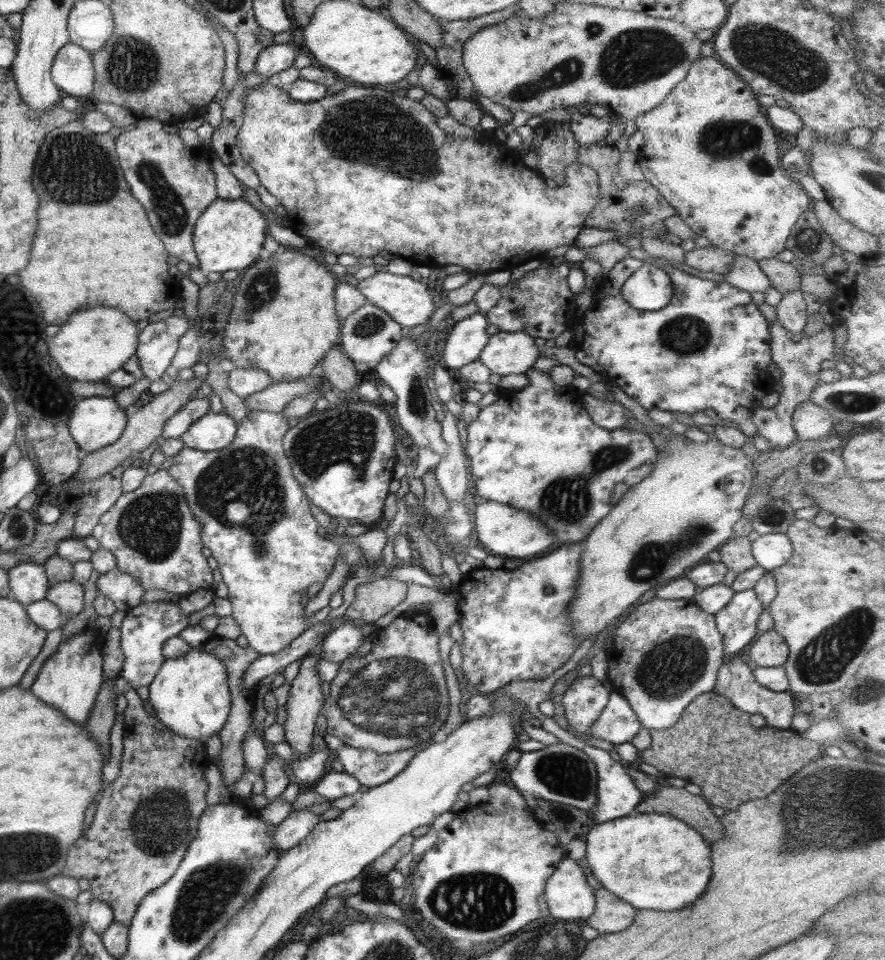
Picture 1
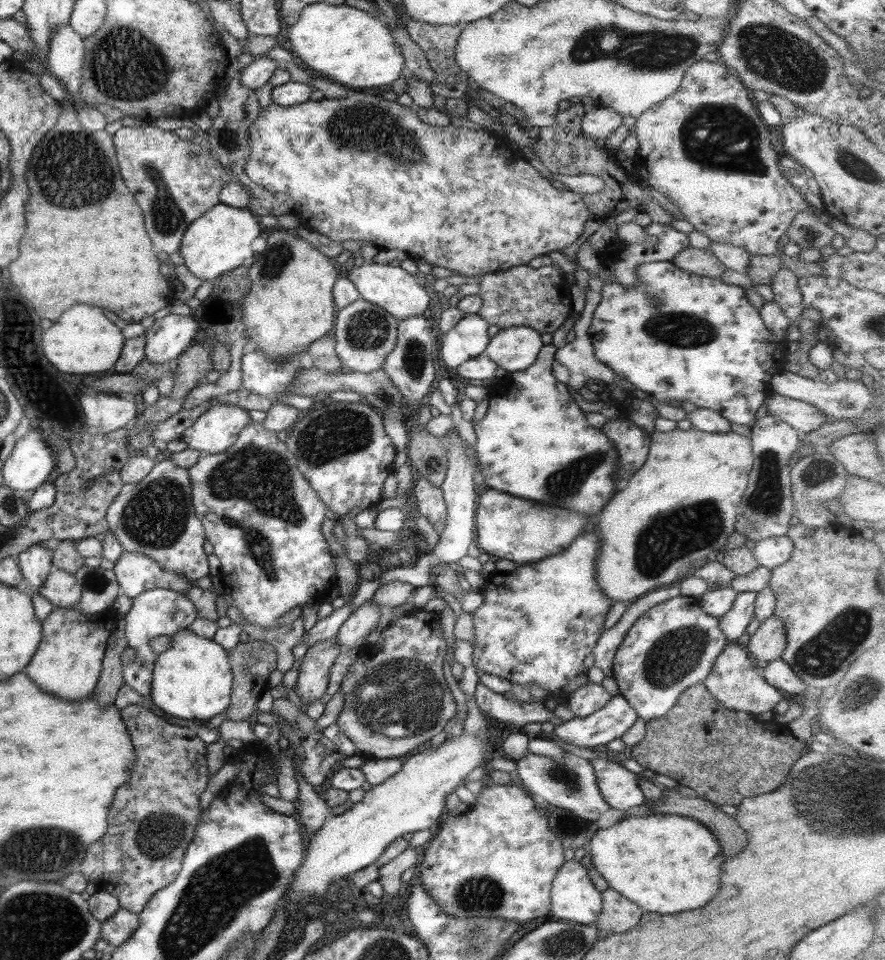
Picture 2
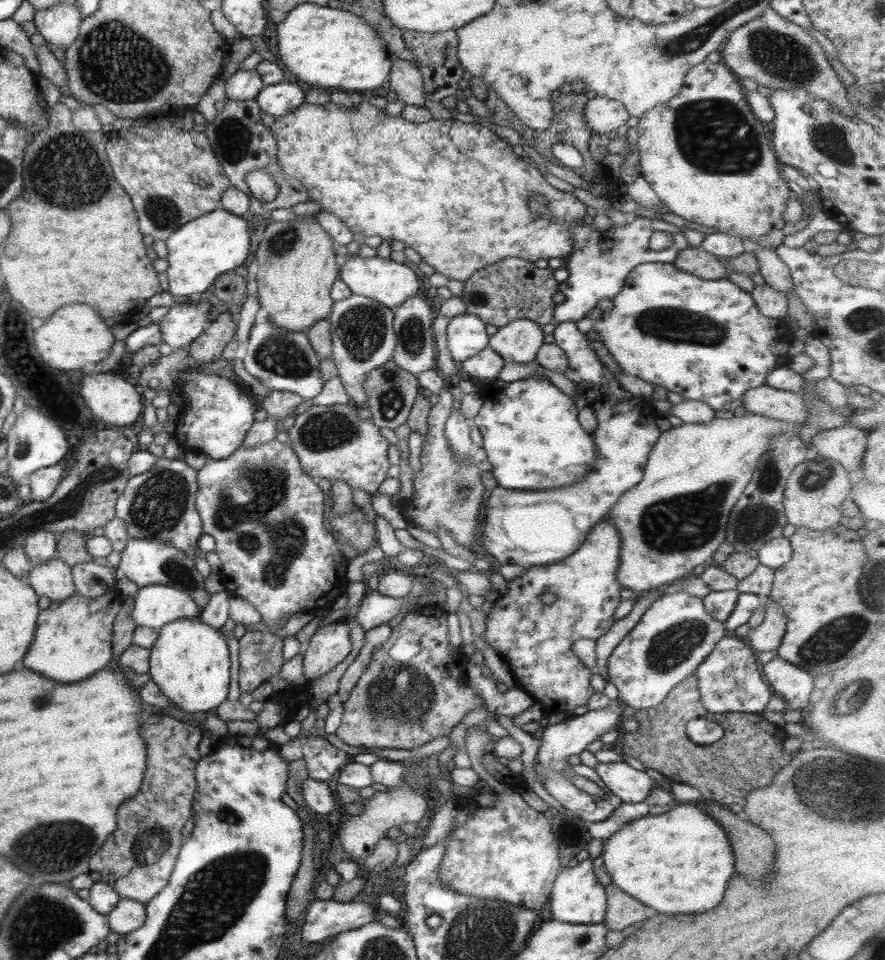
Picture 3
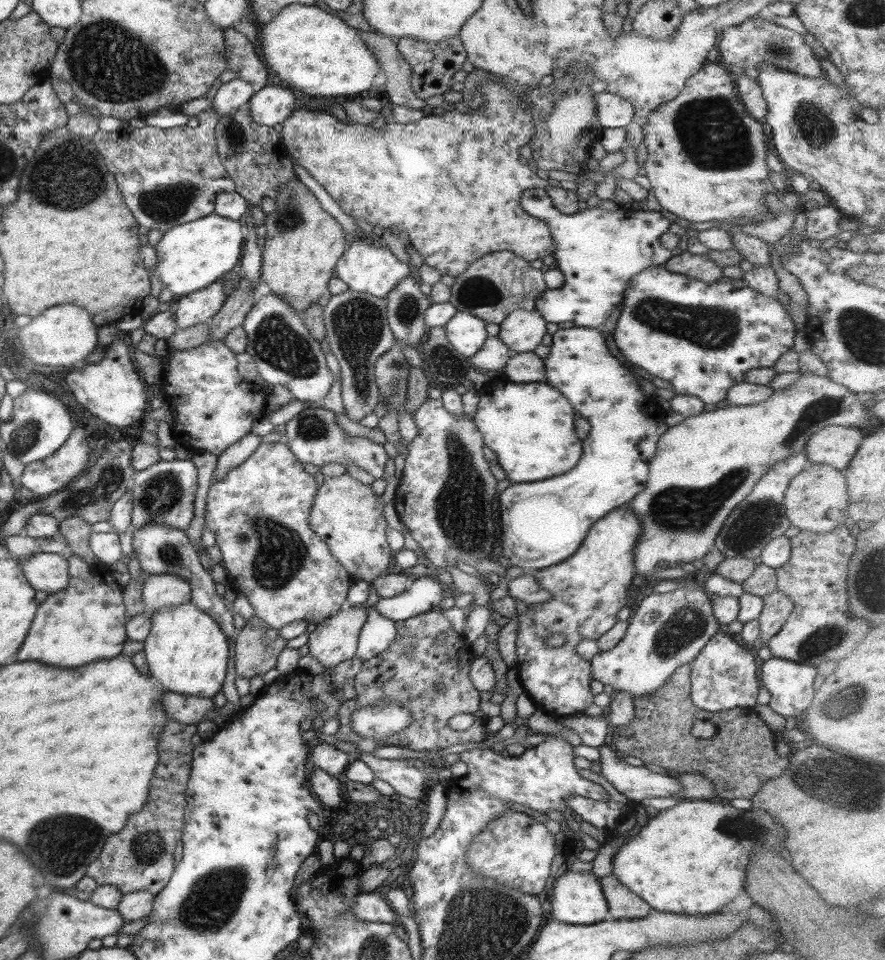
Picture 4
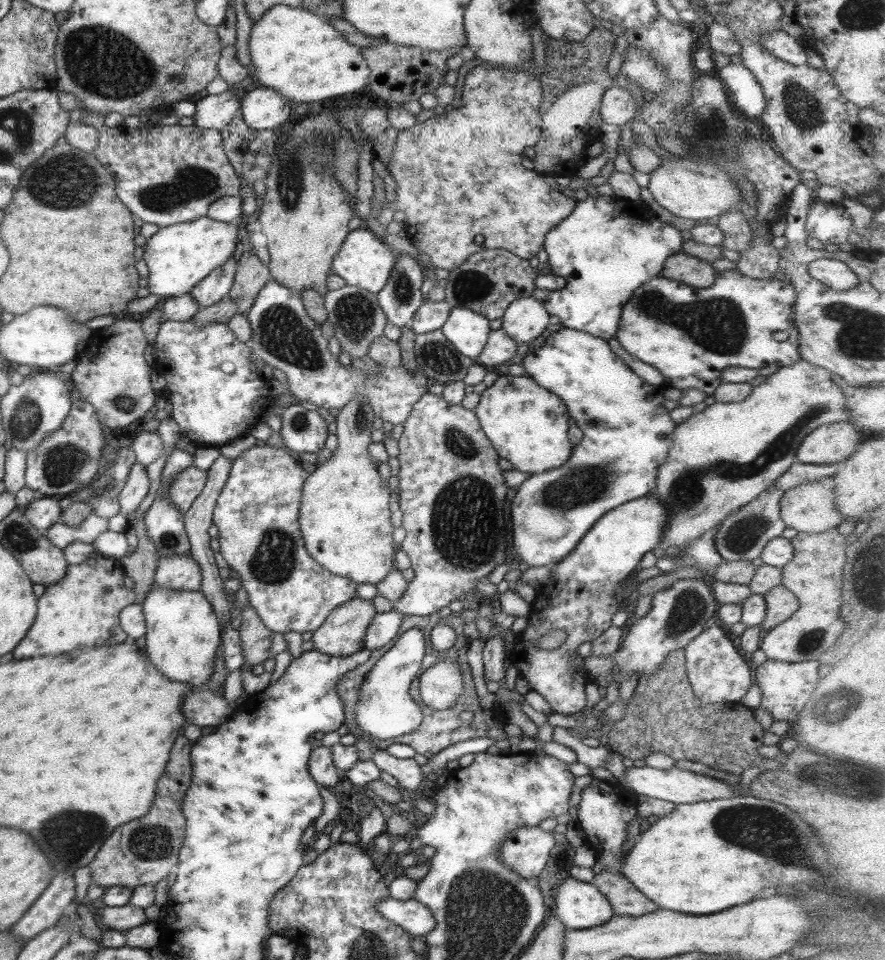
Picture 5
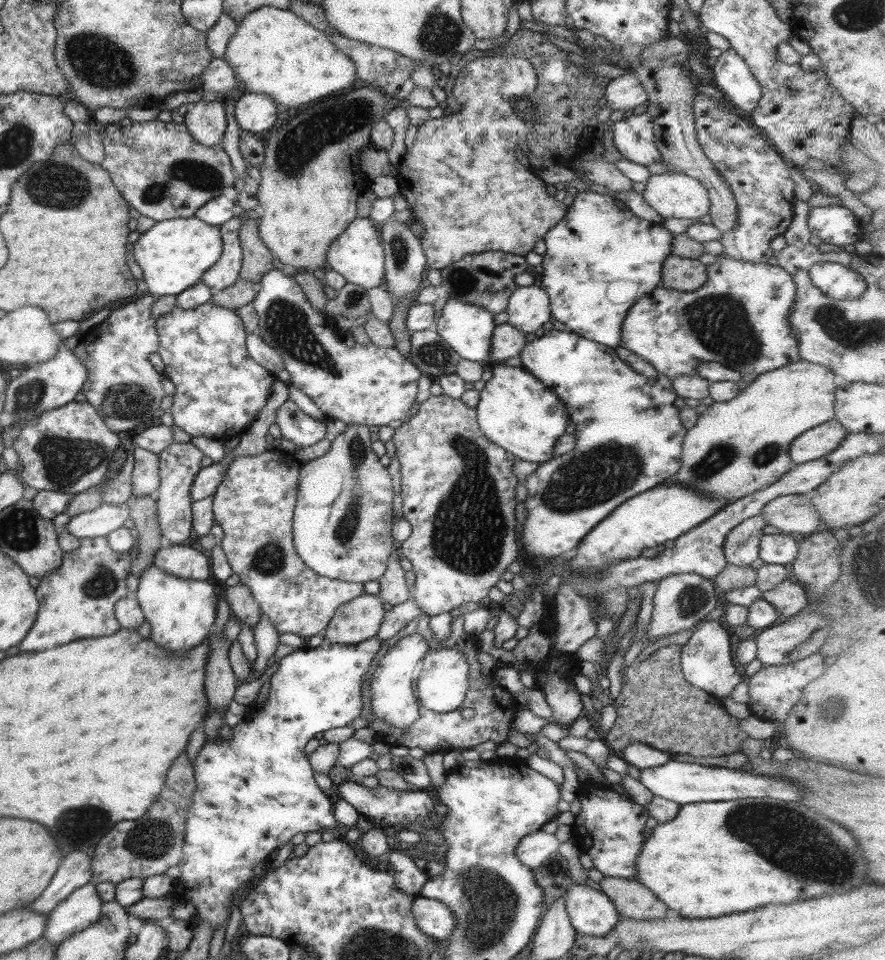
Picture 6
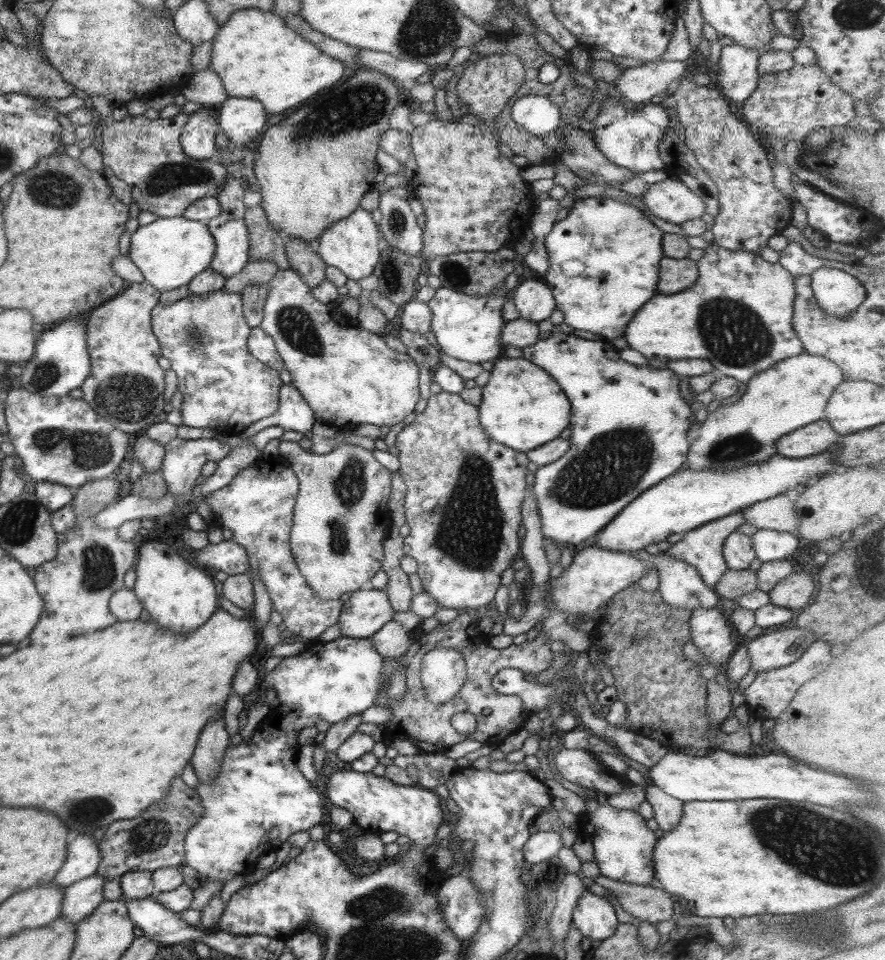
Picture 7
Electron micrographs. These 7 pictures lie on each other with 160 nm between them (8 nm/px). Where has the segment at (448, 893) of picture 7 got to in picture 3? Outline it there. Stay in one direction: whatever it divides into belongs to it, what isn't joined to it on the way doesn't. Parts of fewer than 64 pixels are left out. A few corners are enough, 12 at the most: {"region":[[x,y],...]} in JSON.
{"region":[[313,900],[302,940],[322,942],[375,920],[365,902]]}

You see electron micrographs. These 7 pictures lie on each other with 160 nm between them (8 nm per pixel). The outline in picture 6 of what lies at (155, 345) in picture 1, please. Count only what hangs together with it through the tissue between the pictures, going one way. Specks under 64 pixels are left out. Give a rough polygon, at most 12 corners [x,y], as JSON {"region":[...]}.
{"region":[[238,211],[219,224],[222,251],[200,277],[211,290],[238,279],[242,250]]}

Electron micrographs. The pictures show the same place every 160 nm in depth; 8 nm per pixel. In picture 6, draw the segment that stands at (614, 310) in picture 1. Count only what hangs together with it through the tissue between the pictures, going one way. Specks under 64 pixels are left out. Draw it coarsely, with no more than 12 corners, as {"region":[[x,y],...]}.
{"region":[[720,253],[637,300],[619,346],[670,379],[800,360],[794,282]]}

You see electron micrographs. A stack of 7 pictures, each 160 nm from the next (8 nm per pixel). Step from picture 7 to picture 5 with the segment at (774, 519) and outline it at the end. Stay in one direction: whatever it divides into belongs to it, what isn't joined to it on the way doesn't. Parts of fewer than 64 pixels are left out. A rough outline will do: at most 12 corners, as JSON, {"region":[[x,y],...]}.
{"region":[[830,479],[783,491],[786,528],[823,532],[845,520]]}

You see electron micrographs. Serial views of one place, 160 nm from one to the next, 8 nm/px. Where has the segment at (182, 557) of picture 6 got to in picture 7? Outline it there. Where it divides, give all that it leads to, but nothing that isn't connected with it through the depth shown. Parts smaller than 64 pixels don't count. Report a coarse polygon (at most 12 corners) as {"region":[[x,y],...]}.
{"region":[[230,540],[207,544],[195,562],[227,575],[248,573],[248,556]]}

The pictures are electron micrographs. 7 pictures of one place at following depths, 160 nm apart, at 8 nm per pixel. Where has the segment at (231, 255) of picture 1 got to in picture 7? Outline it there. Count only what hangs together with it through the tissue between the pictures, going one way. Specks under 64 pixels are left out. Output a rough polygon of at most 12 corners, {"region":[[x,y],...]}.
{"region":[[158,217],[130,234],[127,256],[163,292],[212,259],[203,222]]}

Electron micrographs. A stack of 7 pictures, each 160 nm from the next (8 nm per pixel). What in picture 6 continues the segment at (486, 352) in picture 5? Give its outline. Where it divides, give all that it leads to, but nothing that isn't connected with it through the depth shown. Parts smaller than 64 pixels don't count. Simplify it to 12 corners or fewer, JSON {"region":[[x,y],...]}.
{"region":[[503,323],[492,332],[489,360],[503,363],[525,346],[525,334]]}

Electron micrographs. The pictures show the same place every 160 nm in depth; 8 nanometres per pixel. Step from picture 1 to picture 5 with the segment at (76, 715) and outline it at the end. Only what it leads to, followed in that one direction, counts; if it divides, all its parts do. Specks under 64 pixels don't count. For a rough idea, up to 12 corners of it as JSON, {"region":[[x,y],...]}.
{"region":[[99,551],[44,585],[13,658],[125,640],[136,594]]}

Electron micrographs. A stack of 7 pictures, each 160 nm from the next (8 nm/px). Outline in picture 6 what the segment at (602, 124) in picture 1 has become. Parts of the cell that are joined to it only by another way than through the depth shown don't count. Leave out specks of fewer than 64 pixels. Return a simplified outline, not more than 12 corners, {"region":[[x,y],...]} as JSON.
{"region":[[631,72],[610,79],[609,110],[628,114],[647,98]]}

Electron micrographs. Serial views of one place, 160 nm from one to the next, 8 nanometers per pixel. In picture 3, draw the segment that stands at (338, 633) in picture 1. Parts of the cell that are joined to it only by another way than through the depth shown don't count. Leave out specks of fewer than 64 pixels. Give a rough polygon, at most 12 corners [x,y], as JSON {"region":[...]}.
{"region":[[366,591],[355,617],[364,632],[385,624],[406,604]]}

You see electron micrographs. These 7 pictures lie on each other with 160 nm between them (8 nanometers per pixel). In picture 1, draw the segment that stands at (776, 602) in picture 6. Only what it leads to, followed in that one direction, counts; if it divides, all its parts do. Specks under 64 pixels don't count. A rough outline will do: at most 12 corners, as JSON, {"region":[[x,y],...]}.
{"region":[[773,629],[760,635],[748,657],[757,667],[785,662],[788,646]]}

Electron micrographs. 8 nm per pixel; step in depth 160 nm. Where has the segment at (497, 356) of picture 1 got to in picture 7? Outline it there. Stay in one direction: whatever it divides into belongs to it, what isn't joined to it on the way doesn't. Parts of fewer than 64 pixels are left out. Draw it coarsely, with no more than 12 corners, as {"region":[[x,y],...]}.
{"region":[[521,281],[511,300],[522,319],[538,323],[556,308],[549,287]]}

